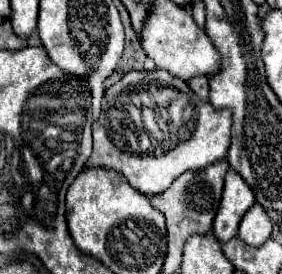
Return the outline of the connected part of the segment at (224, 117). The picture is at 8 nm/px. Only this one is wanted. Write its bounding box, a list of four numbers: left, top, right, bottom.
[90,71,230,195]

